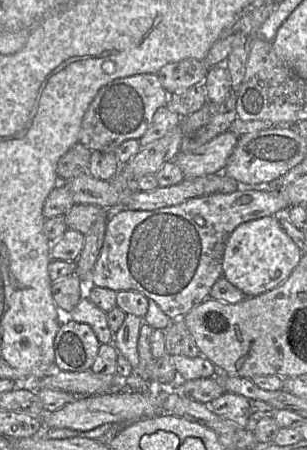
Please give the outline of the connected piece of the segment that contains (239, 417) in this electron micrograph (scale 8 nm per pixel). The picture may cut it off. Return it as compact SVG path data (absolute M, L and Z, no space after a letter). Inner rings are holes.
M225 392L217 399L206 404L215 414L232 421L242 428L251 428L251 400L233 393Z

